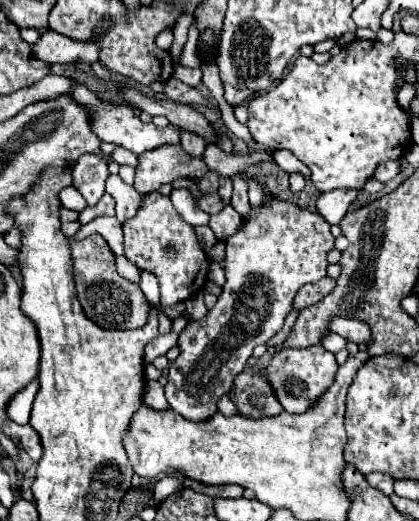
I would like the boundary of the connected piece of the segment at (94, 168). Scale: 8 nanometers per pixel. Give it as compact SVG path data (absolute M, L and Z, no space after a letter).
M102 143L99 155L81 155L71 169L73 187L85 197L89 207L95 207L105 193L105 181L109 175L105 155L111 154L116 147L113 143Z

